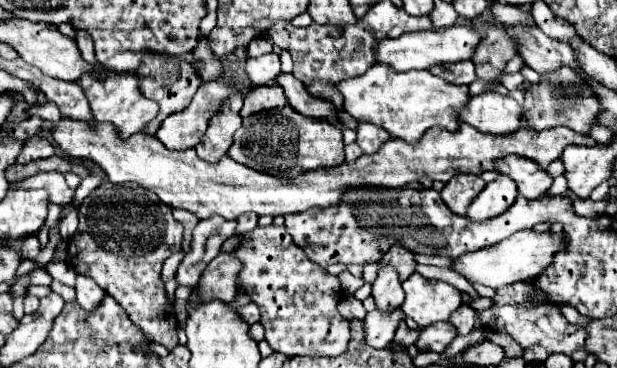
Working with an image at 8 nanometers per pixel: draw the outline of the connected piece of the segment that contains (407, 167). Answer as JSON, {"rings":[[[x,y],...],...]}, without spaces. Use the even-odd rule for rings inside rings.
{"rings":[[[69,118],[59,120],[53,130],[53,138],[57,146],[71,158],[89,158],[97,162],[113,184],[135,182],[159,196],[159,200],[171,208],[183,208],[195,214],[199,220],[209,218],[213,214],[223,216],[225,220],[237,220],[241,214],[255,212],[259,216],[285,216],[291,212],[305,212],[309,208],[327,208],[335,206],[339,198],[349,188],[359,186],[381,186],[381,188],[401,188],[409,182],[417,182],[421,178],[447,182],[455,174],[469,172],[481,174],[485,170],[493,170],[493,162],[505,158],[507,154],[517,154],[529,158],[545,170],[553,160],[561,156],[561,150],[569,144],[595,146],[597,142],[589,136],[577,134],[569,128],[553,128],[543,132],[533,132],[531,128],[519,128],[511,136],[491,136],[479,130],[473,130],[469,124],[461,124],[457,132],[449,132],[441,126],[427,130],[417,146],[409,146],[401,140],[389,140],[375,154],[363,154],[353,164],[339,164],[331,170],[315,170],[299,174],[297,178],[275,178],[269,174],[261,174],[253,168],[233,162],[233,158],[225,156],[221,162],[205,162],[197,156],[193,148],[173,152],[167,150],[155,136],[149,134],[133,134],[133,138],[121,140],[117,138],[115,126],[109,122],[73,122]]]}

